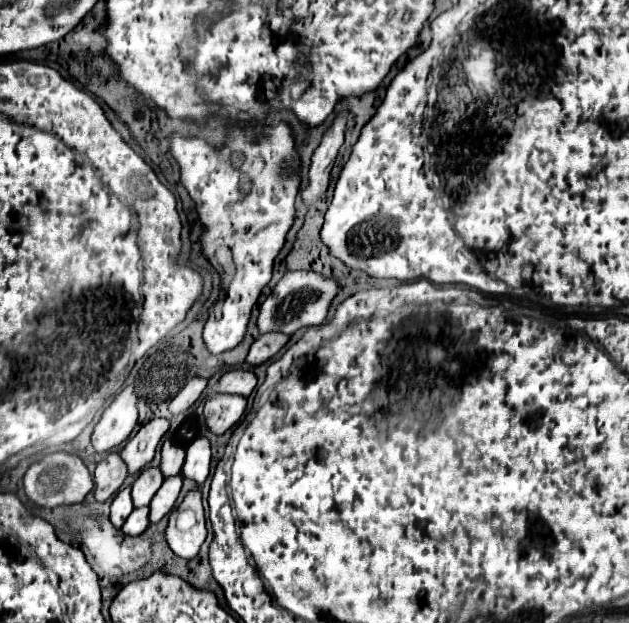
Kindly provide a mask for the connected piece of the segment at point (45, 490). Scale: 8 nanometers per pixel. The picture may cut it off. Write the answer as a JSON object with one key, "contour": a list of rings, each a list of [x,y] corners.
{"contour":[[[53,451],[27,469],[23,477],[23,487],[33,503],[41,507],[57,507],[57,505],[81,503],[85,495],[93,489],[93,477],[79,455],[71,455],[67,451]]]}

